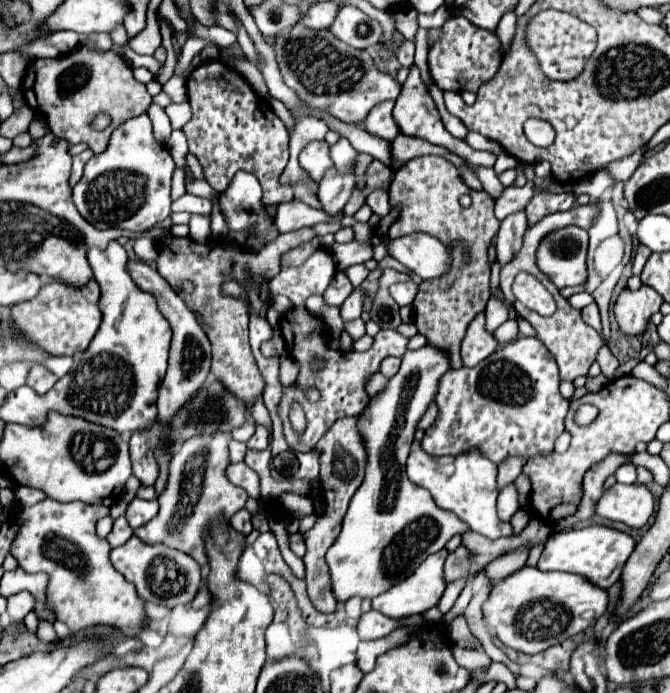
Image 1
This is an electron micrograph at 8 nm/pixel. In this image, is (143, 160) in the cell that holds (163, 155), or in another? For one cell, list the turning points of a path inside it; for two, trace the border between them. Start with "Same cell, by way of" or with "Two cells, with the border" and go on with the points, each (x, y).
Same cell, by way of (153, 159)

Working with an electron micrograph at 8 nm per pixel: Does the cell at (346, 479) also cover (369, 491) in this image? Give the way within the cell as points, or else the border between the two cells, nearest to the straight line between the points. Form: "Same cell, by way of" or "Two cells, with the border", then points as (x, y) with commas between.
Two cells, with the border (338, 537), (341, 534), (342, 522), (347, 514), (351, 499), (361, 486), (365, 476), (366, 451), (356, 426)

